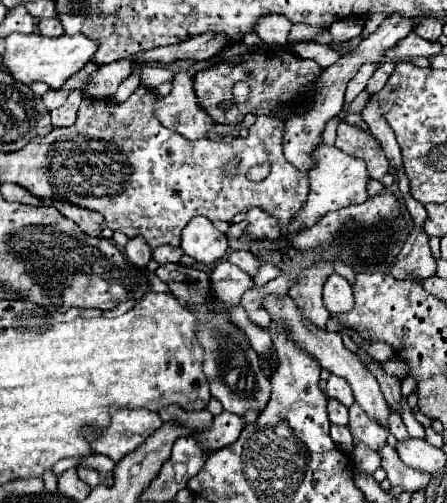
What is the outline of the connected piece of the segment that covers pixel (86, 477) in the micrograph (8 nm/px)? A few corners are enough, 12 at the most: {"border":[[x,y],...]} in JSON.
{"border":[[77,467],[81,481],[95,487],[103,479],[111,477],[103,475],[91,467]]}

